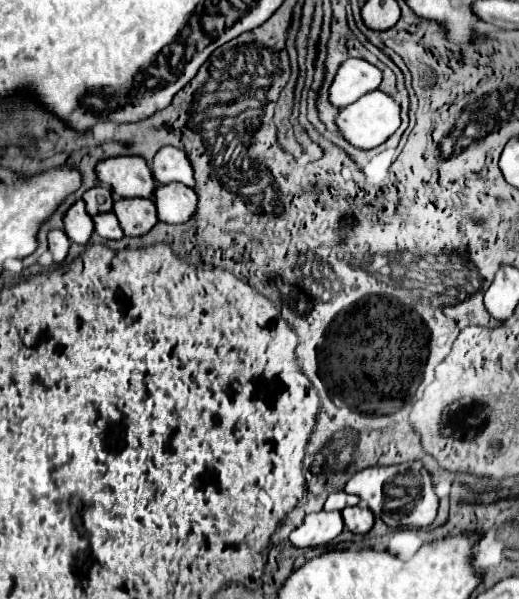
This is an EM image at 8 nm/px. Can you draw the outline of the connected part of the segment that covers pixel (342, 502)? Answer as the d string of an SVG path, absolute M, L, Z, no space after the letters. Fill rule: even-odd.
M335 491L325 501L327 511L343 511L349 505L359 505L359 495L351 495L351 493L345 493L345 491Z

